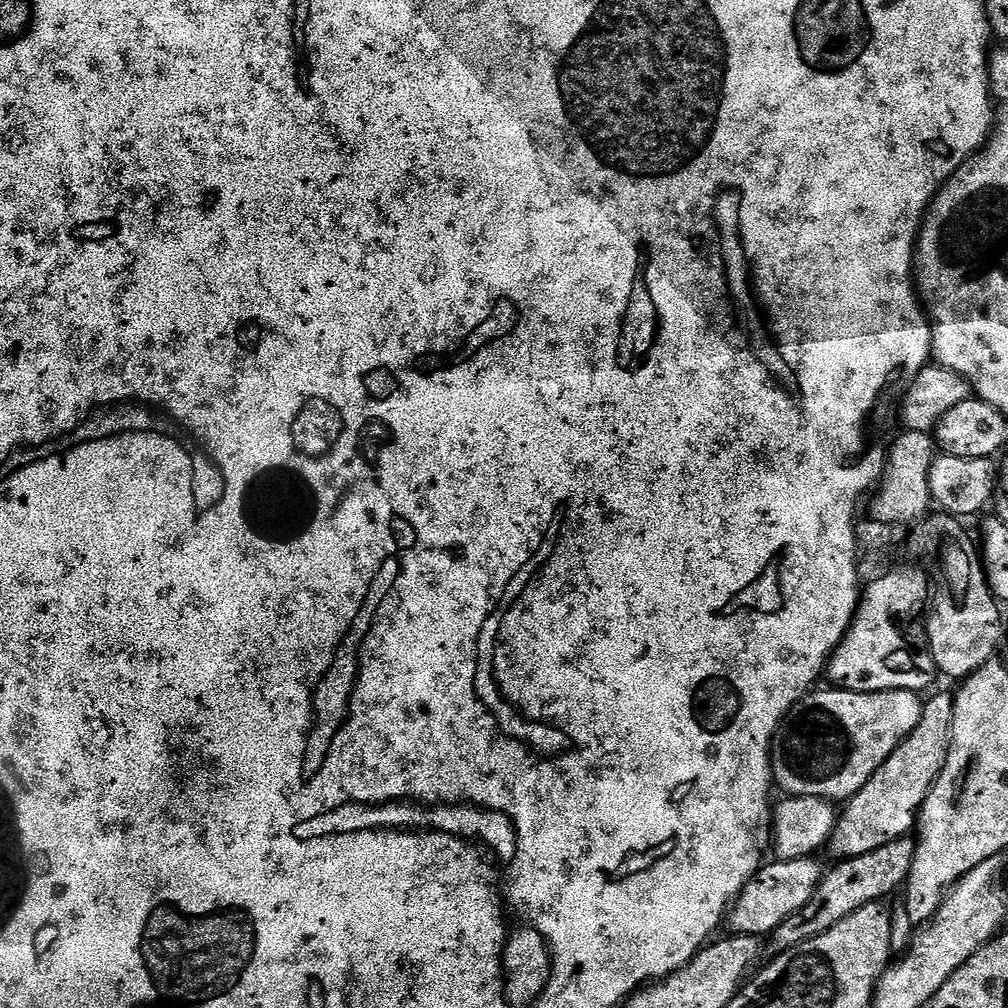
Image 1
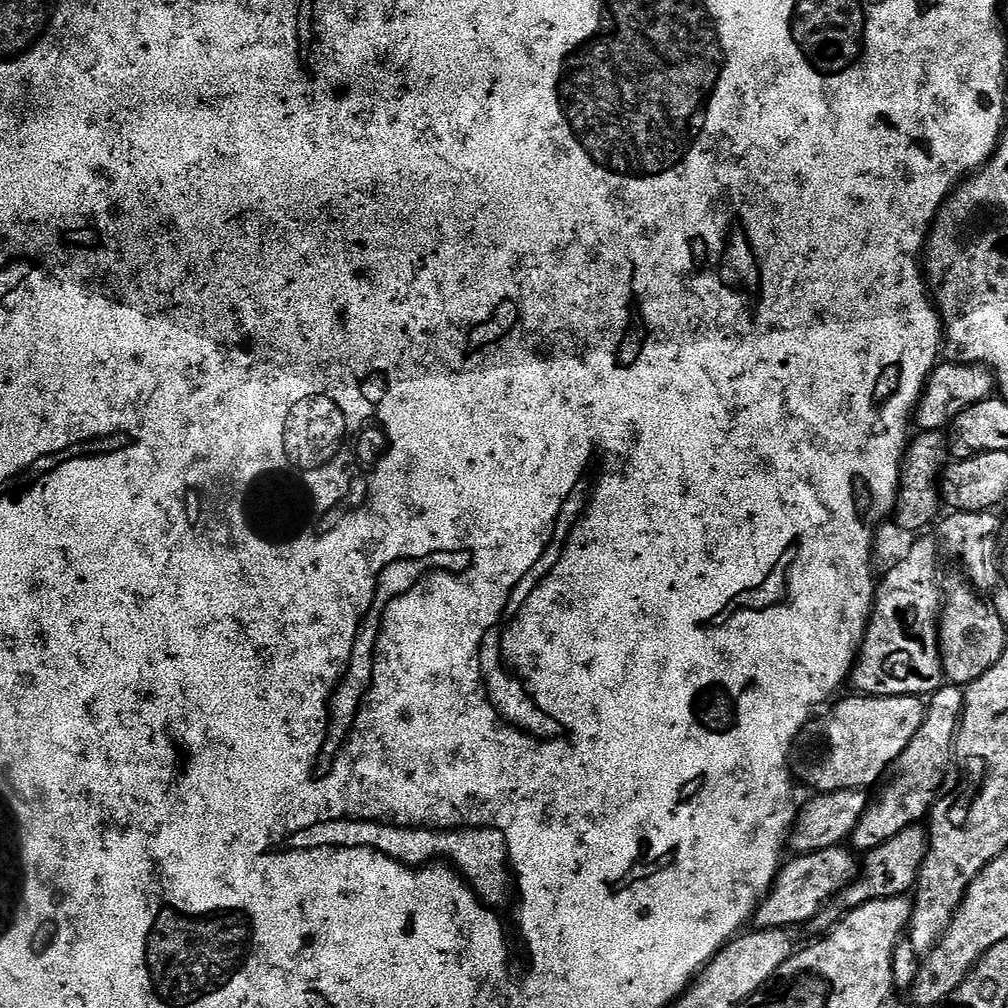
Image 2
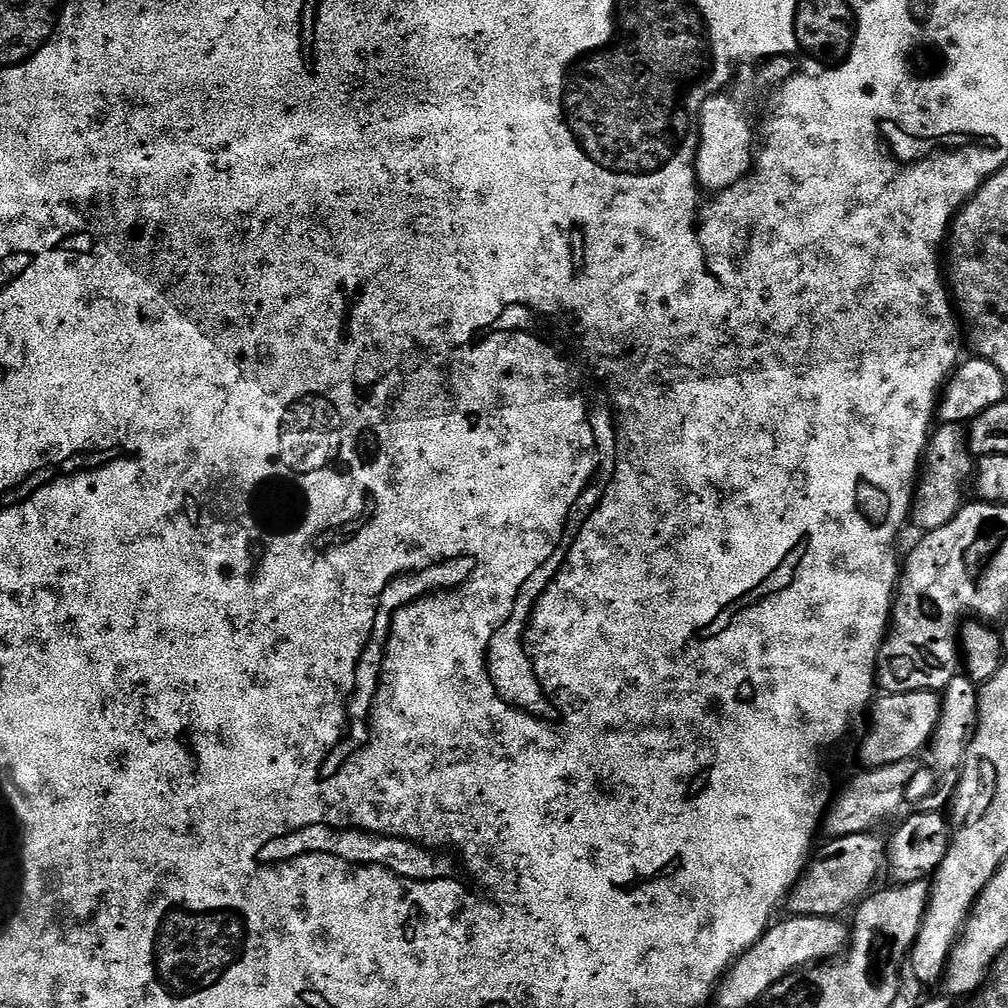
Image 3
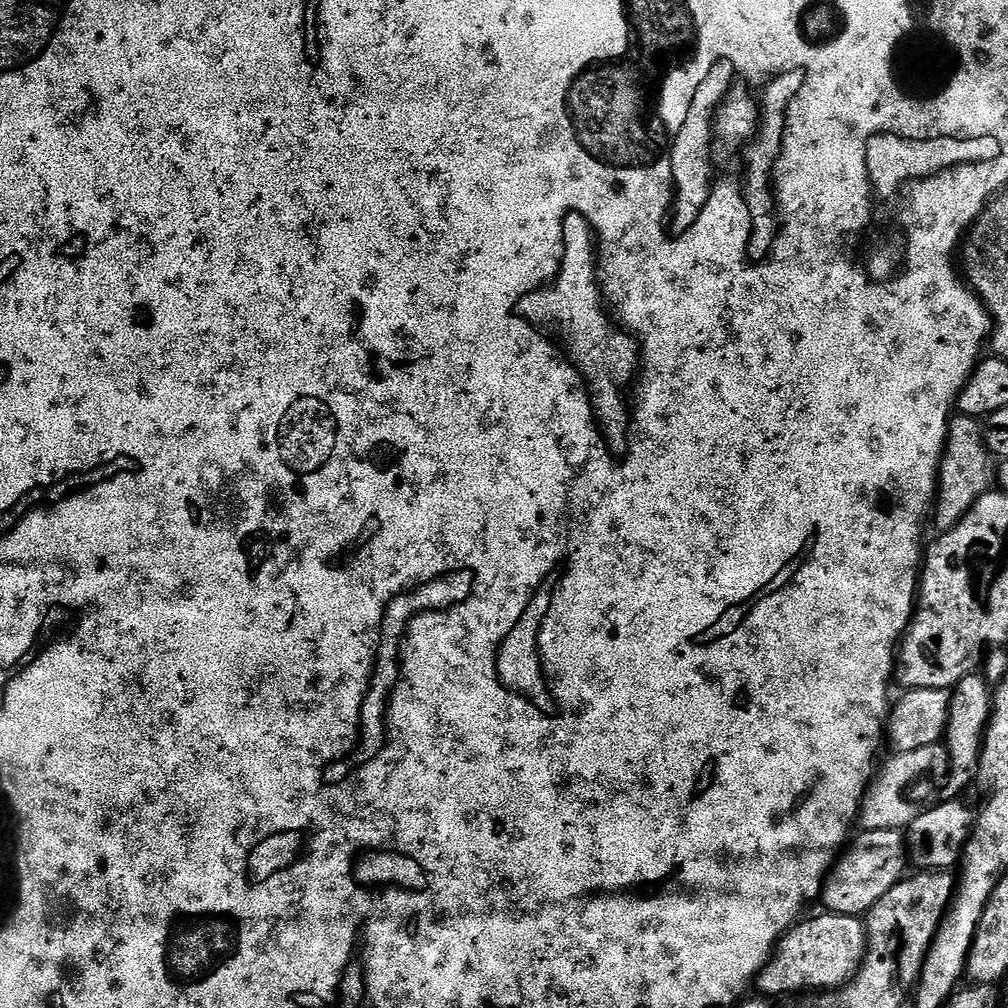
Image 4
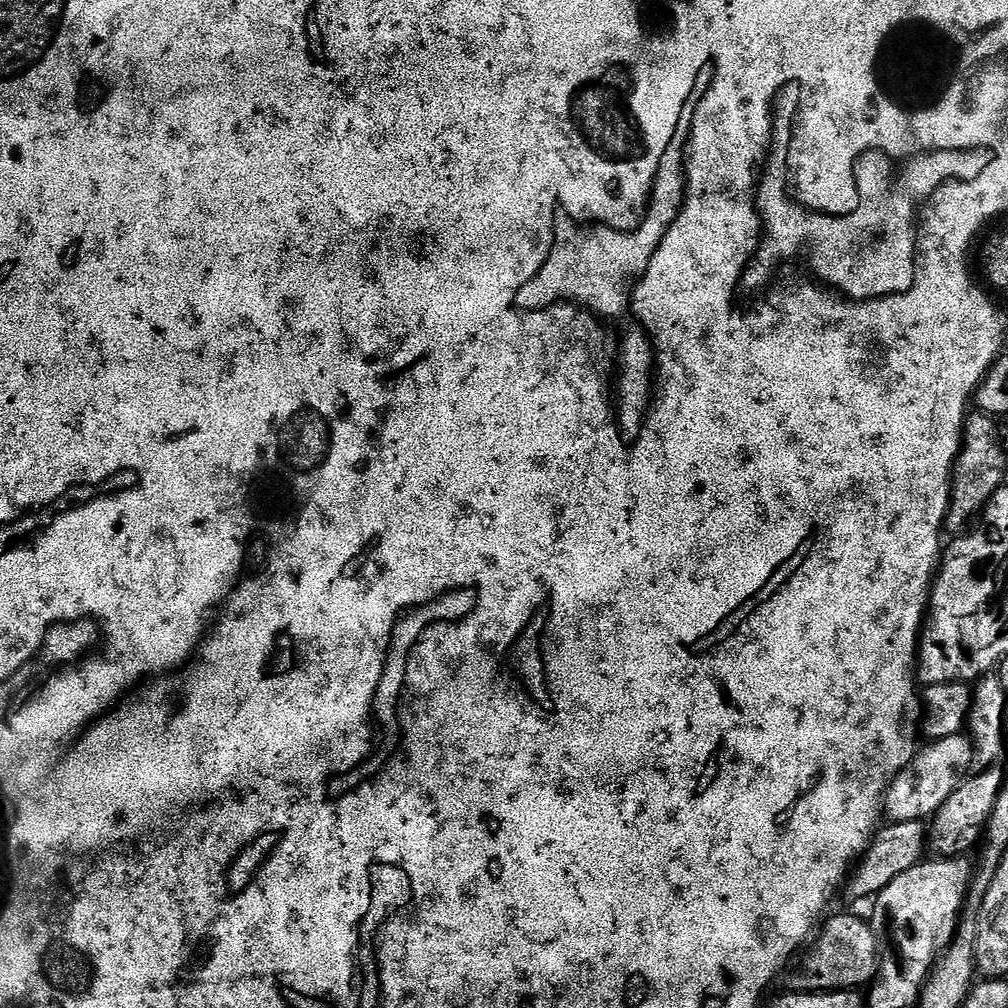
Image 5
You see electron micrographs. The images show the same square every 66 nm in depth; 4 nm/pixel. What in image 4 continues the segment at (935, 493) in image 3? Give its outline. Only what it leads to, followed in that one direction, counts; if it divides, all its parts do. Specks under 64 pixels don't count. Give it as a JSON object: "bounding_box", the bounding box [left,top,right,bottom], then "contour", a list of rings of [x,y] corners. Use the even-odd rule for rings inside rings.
{"bounding_box":[934,415,994,529],"contour":[[[953,415],[948,421],[948,443],[940,460],[940,474],[936,485],[934,517],[937,529],[956,528],[962,517],[989,492],[994,484],[994,457],[984,441],[981,421],[975,416]]]}

